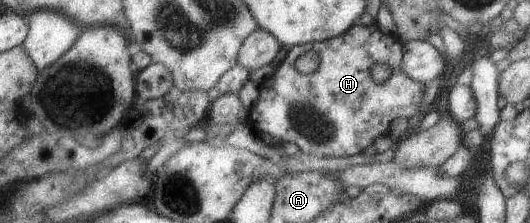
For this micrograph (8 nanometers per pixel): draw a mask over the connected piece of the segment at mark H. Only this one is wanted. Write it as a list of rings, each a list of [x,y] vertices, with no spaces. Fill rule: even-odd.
[[[373,22],[369,26],[362,25],[351,25],[345,32],[338,34],[337,36],[322,40],[315,41],[312,43],[305,43],[302,45],[292,46],[288,48],[286,52],[285,58],[274,68],[274,71],[268,76],[265,77],[258,86],[258,100],[252,107],[250,107],[248,114],[248,122],[255,130],[255,133],[260,134],[261,132],[265,133],[267,138],[278,138],[280,140],[280,144],[283,142],[291,142],[291,144],[295,144],[301,152],[306,154],[319,154],[319,156],[334,156],[339,158],[343,157],[357,157],[357,155],[362,151],[368,148],[373,144],[374,138],[377,138],[380,134],[385,134],[387,132],[387,127],[389,126],[389,122],[393,120],[393,118],[407,118],[408,120],[412,117],[415,117],[420,112],[420,103],[422,102],[422,98],[426,89],[424,83],[420,83],[414,81],[412,78],[409,78],[402,70],[402,43],[395,37],[390,34],[383,34]],[[307,50],[314,50],[320,57],[319,64],[317,68],[309,73],[309,74],[300,74],[295,67],[293,66],[293,62],[295,59]],[[375,63],[383,63],[387,64],[390,68],[390,75],[386,78],[384,82],[374,82],[371,79],[371,74],[369,70],[371,70],[371,66]]]

